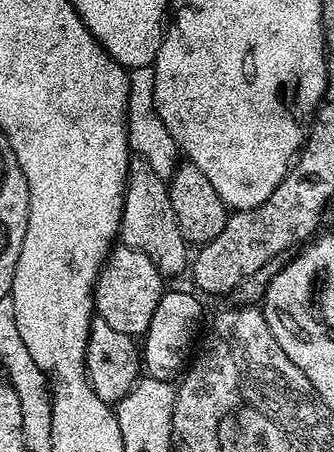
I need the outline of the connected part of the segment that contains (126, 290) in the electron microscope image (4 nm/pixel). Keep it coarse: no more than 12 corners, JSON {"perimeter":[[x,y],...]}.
{"perimeter":[[115,245],[94,287],[108,328],[145,335],[164,293],[156,264]]}

